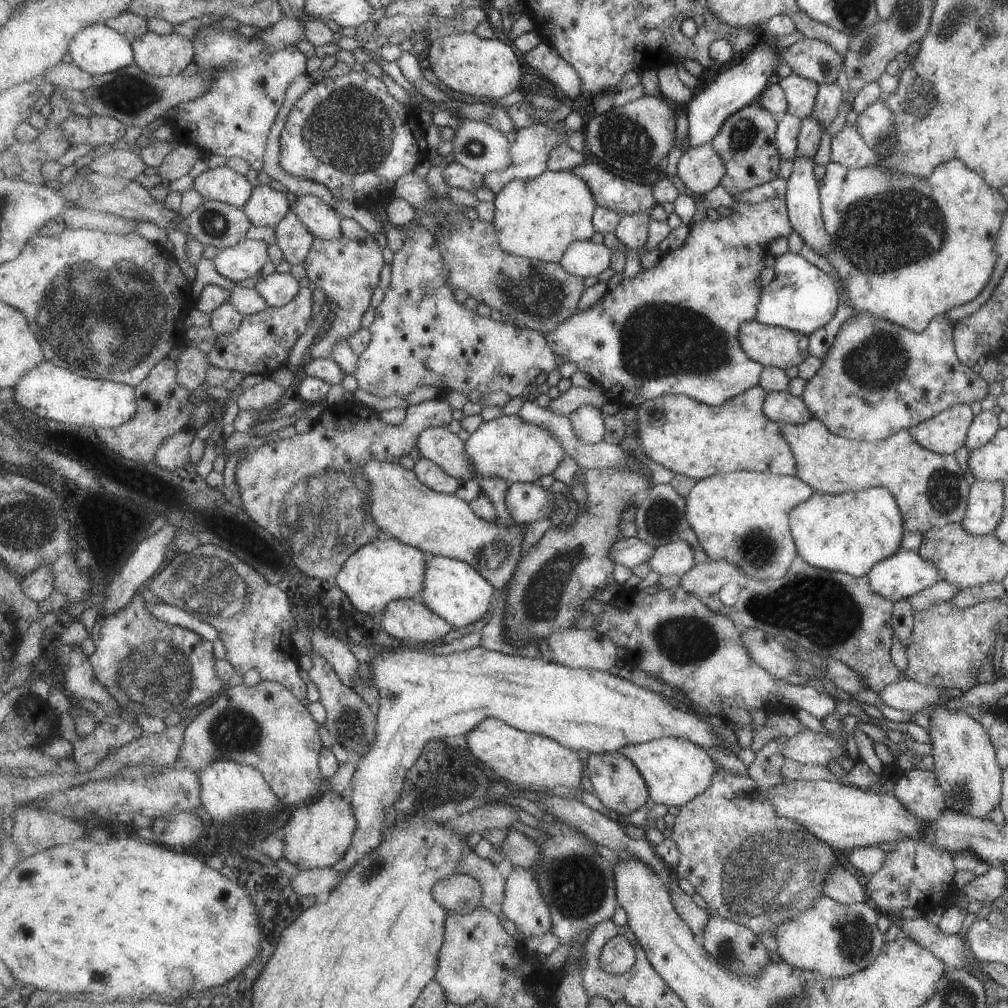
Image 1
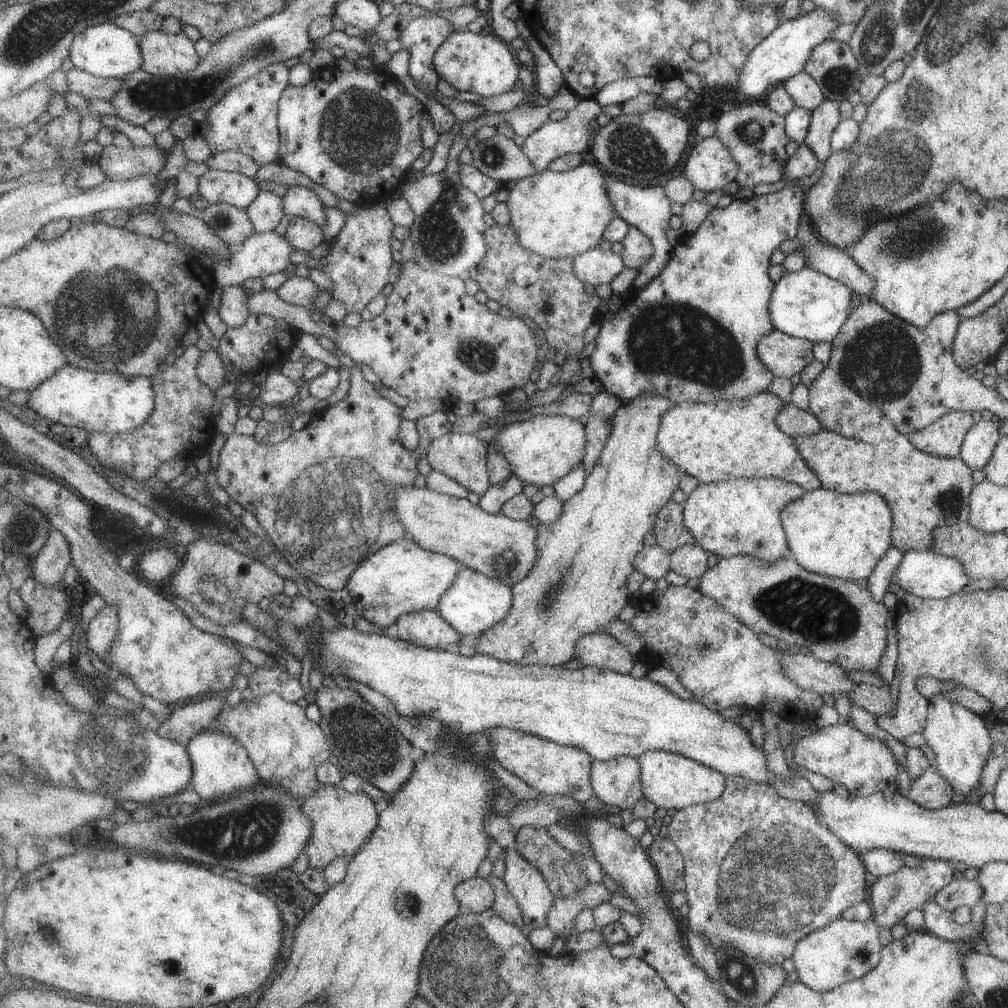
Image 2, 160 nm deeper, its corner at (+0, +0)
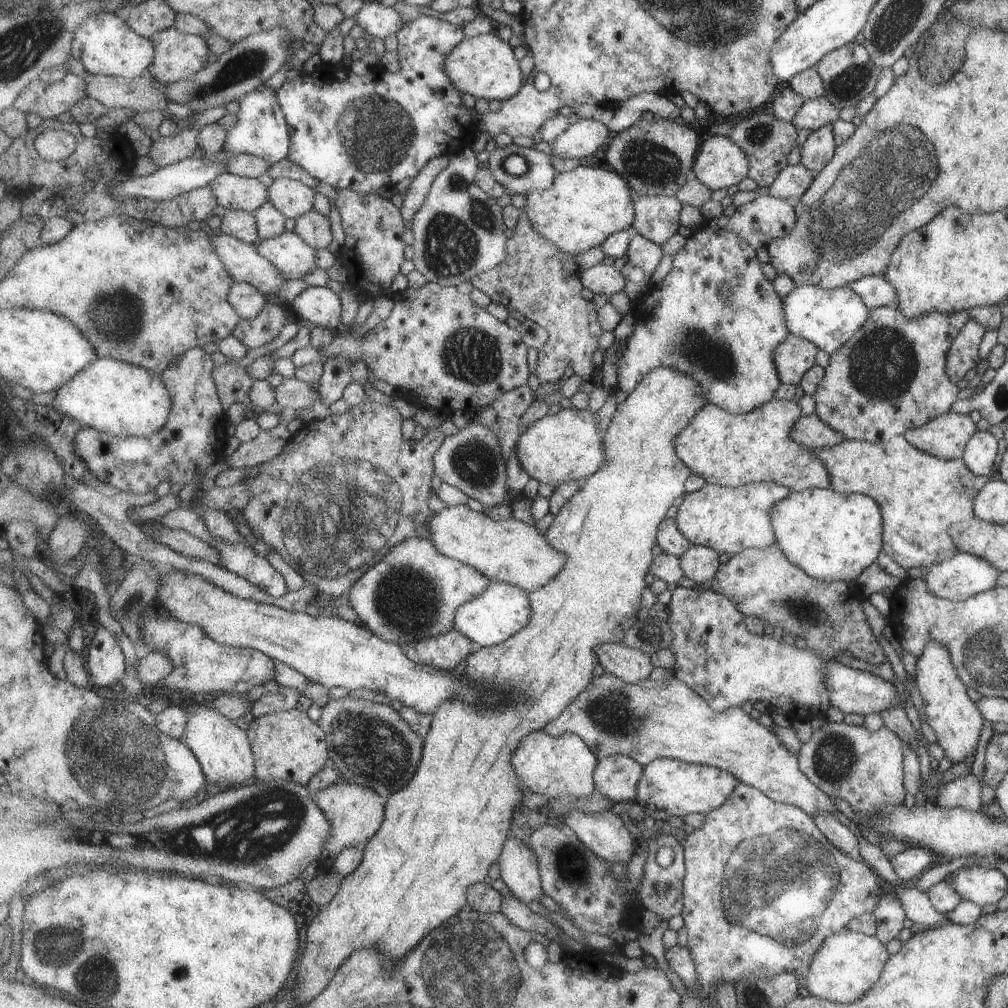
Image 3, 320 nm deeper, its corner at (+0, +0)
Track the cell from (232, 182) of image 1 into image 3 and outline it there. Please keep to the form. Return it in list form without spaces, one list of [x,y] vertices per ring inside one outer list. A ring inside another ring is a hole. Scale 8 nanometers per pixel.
[[[225,173],[211,184],[220,204],[220,211],[257,211],[268,201],[268,187],[258,179]]]

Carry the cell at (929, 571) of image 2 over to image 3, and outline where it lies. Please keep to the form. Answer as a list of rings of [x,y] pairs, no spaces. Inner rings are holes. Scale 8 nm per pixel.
[[[967,553],[954,554],[939,564],[925,567],[925,570],[927,574],[921,580],[926,584],[927,590],[936,597],[950,601],[962,601],[980,592],[989,591],[995,587],[995,580],[1001,573],[989,561]]]

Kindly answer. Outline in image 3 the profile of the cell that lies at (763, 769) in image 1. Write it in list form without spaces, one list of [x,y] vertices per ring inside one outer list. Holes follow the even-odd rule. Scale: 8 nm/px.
[[[820,813],[812,817],[818,828],[825,834],[825,837],[839,852],[842,852],[849,859],[861,861],[859,854],[858,835],[841,824],[835,817],[828,813]]]

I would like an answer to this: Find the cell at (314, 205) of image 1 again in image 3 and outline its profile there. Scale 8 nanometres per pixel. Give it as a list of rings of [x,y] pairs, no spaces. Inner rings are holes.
[[[288,178],[273,180],[268,187],[268,200],[294,222],[313,210],[316,194],[314,188]]]

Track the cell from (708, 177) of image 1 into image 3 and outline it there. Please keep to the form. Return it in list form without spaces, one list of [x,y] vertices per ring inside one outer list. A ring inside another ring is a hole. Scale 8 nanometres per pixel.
[[[711,135],[702,142],[693,176],[712,191],[737,185],[749,174],[750,158],[731,137]]]

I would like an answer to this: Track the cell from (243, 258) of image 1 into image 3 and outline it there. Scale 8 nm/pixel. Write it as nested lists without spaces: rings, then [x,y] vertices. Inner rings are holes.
[[[293,229],[273,239],[261,240],[258,251],[270,260],[287,279],[303,278],[317,270],[317,252]]]

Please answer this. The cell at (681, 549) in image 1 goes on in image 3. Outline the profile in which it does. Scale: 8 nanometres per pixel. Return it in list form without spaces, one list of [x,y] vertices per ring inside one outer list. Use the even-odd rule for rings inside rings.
[[[693,545],[683,555],[681,564],[688,578],[697,583],[713,581],[722,564],[719,562],[720,552],[703,545]]]

